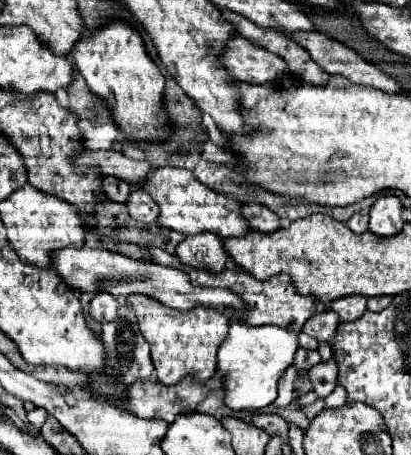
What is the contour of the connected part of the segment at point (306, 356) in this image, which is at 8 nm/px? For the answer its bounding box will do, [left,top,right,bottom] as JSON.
[295,348,321,372]

